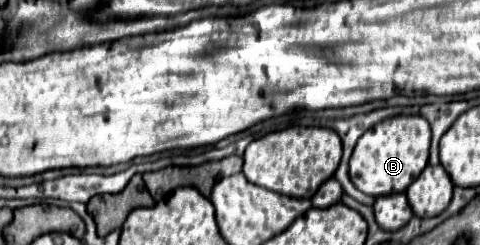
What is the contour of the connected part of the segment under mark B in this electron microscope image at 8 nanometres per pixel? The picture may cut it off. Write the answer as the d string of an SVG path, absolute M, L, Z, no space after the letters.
M397 115L371 127L355 145L349 175L355 187L367 195L403 193L427 167L431 143L431 127L421 115Z

